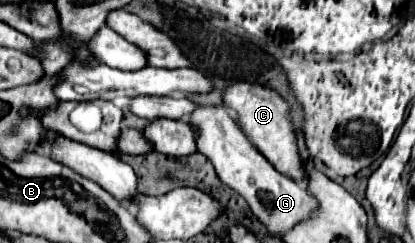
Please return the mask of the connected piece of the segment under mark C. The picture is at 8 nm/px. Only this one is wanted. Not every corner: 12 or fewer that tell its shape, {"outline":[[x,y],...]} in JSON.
{"outline":[[238,82],[224,106],[280,174],[306,182],[292,108]]}

